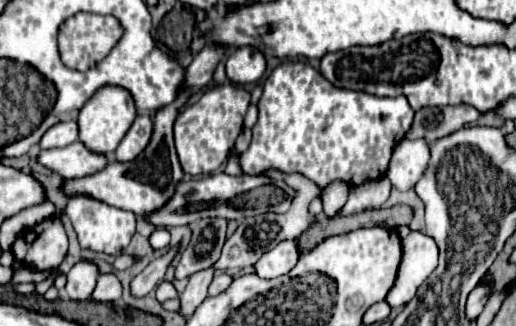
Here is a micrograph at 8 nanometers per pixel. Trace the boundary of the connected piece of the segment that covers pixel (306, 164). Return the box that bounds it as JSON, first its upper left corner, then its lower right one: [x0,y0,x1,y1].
[241,61,413,185]

